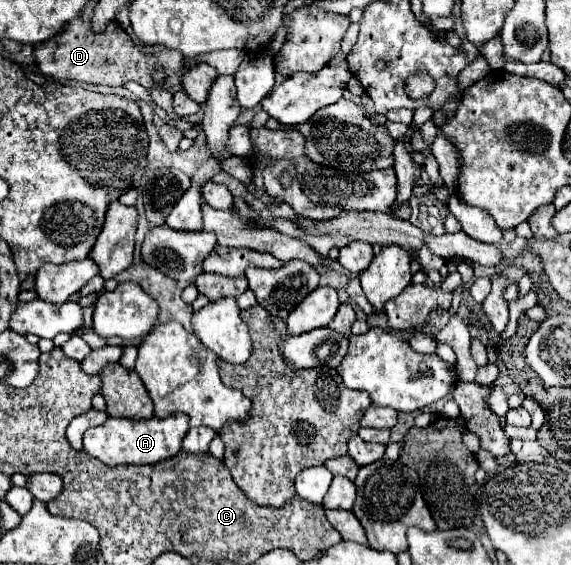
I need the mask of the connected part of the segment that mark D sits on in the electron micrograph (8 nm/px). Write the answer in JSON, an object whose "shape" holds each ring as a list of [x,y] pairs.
{"shape":[[[76,16],[66,22],[62,32],[52,36],[46,42],[34,46],[34,60],[42,74],[52,76],[54,80],[76,80],[76,82],[94,82],[108,86],[124,86],[126,80],[136,80],[142,86],[156,86],[152,72],[156,66],[162,66],[166,72],[184,72],[182,54],[178,50],[160,50],[146,52],[142,46],[136,46],[134,40],[122,30],[120,24],[108,24],[104,32],[92,32],[88,16]]]}

